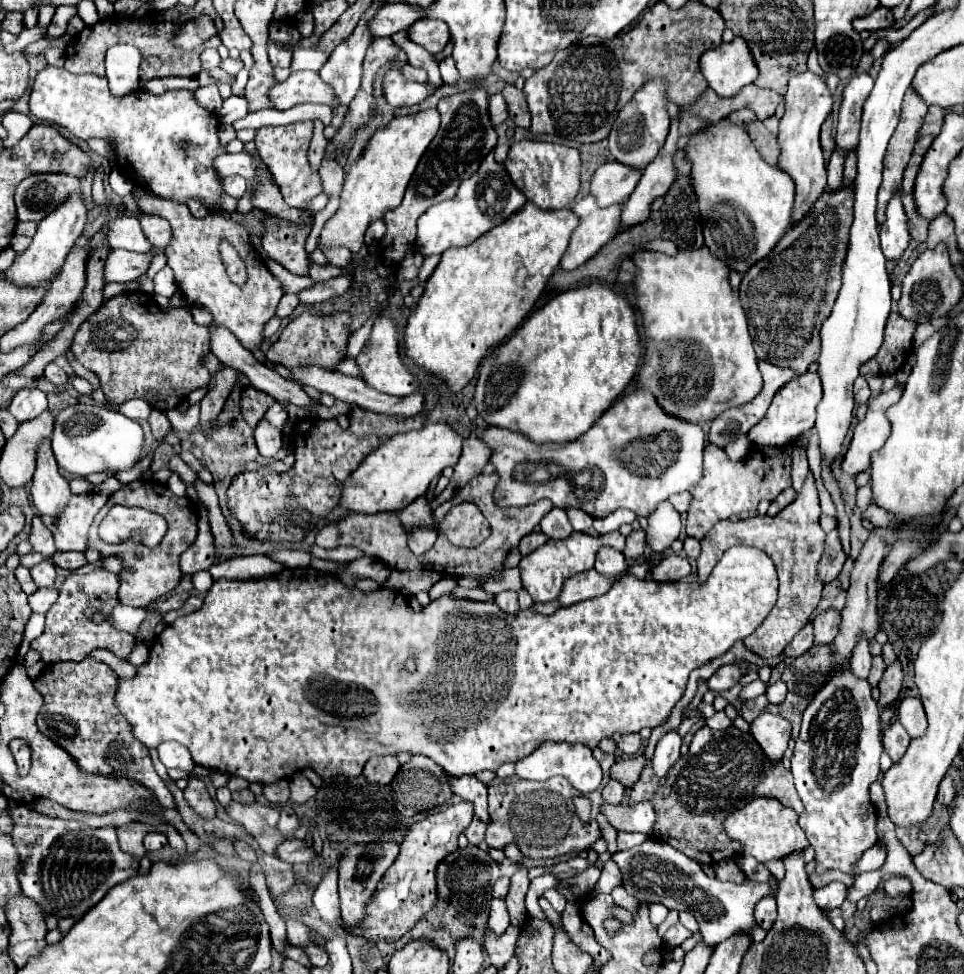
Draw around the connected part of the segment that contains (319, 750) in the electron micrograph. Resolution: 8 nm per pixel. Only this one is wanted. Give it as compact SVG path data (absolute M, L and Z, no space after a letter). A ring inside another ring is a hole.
M739 545L739 547L731 547L731 549L725 551L725 555L723 555L721 561L715 565L715 569L713 569L713 573L711 573L711 577L709 577L709 581L707 581L705 585L699 585L699 583L681 583L681 581L675 581L675 583L639 581L639 579L635 579L633 575L625 573L625 575L621 577L621 581L617 581L605 595L595 597L595 599L587 599L587 601L581 601L581 603L575 603L575 605L571 605L571 607L561 607L561 609L559 609L557 613L553 613L553 615L541 615L541 613L535 613L533 609L525 609L525 611L517 611L517 613L509 615L509 613L501 611L493 601L471 601L471 599L457 597L453 591L441 595L439 599L435 599L435 601L431 601L429 605L425 605L425 607L421 607L419 611L415 611L415 609L409 607L409 601L407 601L407 597L405 597L401 591L395 591L395 589L383 589L383 587L373 589L373 591L349 589L349 587L345 587L345 585L339 581L337 575L327 573L327 571L317 571L317 569L311 569L311 567L305 567L305 569L283 569L281 573L275 573L275 575L269 575L269 577L263 577L263 579L255 579L255 581L229 581L229 579L217 579L217 581L213 583L213 587L209 589L209 593L205 595L205 599L203 599L203 607L201 607L199 611L195 611L195 613L191 613L191 615L185 615L185 617L179 617L175 623L171 623L171 625L167 625L167 627L163 629L163 633L157 637L159 647L155 647L155 643L153 643L151 653L149 653L149 659L147 659L147 665L139 667L137 677L135 677L135 679L129 679L129 681L119 681L117 709L119 709L121 715L125 715L125 719L131 723L131 727L135 729L137 739L139 739L143 745L147 745L147 747L157 747L159 743L173 739L173 741L185 745L185 747L191 751L193 761L195 761L197 765L203 765L203 767L207 767L207 769L219 769L221 773L237 775L237 777L243 777L243 779L247 779L247 781L257 781L257 783L275 783L275 781L281 781L281 779L289 779L291 775L295 775L295 771L301 771L301 769L307 769L307 767L313 769L313 771L315 771L319 777L323 777L323 779L331 779L331 777L337 777L337 775L343 775L343 777L347 777L347 779L353 779L353 777L359 777L359 775L361 775L365 763L367 763L371 757L375 757L375 755L377 755L377 757L383 757L383 755L399 755L399 753L403 753L403 751L407 751L407 753L421 753L421 755L433 759L433 761L439 763L451 777L475 775L475 773L485 771L485 769L489 769L489 771L497 771L503 763L507 763L507 761L517 761L517 759L521 759L523 755L529 755L531 751L535 751L535 747L541 745L541 741L569 741L569 743L583 743L583 745L587 745L587 747L593 749L593 747L599 745L599 741L601 741L603 737L613 737L615 733L637 733L637 731L641 731L643 727L651 727L651 729L653 729L653 727L661 725L661 723L667 719L667 715L671 713L671 709L675 707L675 703L683 697L683 693L685 693L685 685L687 685L687 679L689 679L689 673L691 673L695 667L707 663L709 659L723 655L735 641L749 637L749 635L761 625L761 621L769 615L769 611L773 609L775 601L777 601L777 571L775 571L773 561L771 561L761 549L743 547L743 545ZM409 657L415 657L415 659L417 659L417 663L415 663L415 671L411 671L411 673L409 673L409 671L403 671L405 661L407 661Z

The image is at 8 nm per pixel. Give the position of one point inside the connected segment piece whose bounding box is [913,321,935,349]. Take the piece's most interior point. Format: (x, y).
(923, 331)

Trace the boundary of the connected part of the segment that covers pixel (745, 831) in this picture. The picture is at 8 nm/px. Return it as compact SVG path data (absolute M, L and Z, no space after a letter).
M757 797L751 803L747 803L745 807L733 811L723 821L723 827L729 839L739 841L743 845L743 855L751 855L759 863L767 863L773 859L785 859L787 855L809 847L805 833L801 831L797 823L797 813L791 807L781 805L773 797Z

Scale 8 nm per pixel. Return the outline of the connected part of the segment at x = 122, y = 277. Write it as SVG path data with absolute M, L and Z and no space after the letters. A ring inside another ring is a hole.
M111 249L107 261L103 279L105 283L129 283L139 279L147 267L151 265L153 255L151 253L133 253L125 249Z

